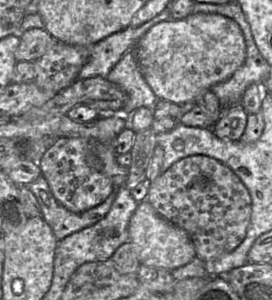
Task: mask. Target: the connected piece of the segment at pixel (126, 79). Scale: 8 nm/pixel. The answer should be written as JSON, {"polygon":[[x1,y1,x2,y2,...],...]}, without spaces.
{"polygon":[[133,50,123,55,106,78,122,87,128,95,128,102,123,108,124,114,139,107,153,110,159,100,142,76]]}

